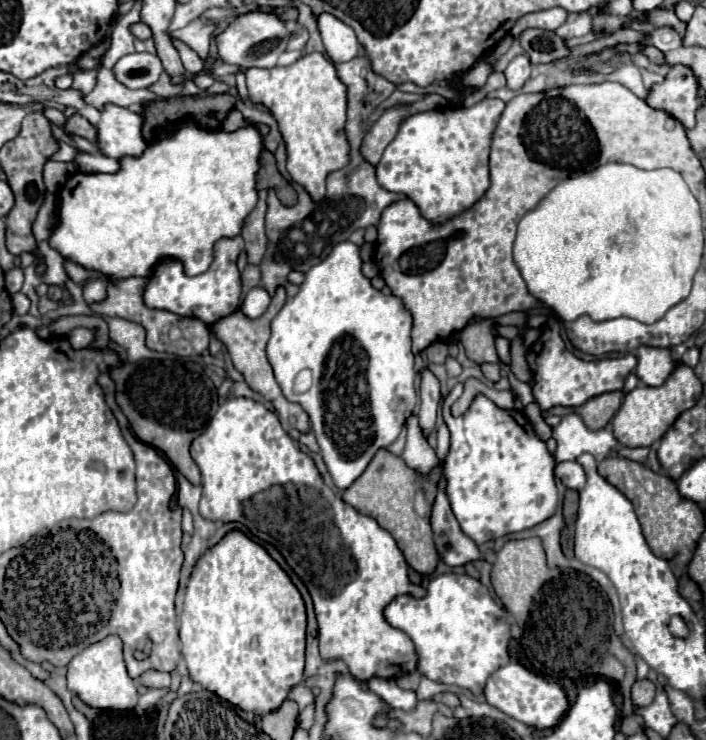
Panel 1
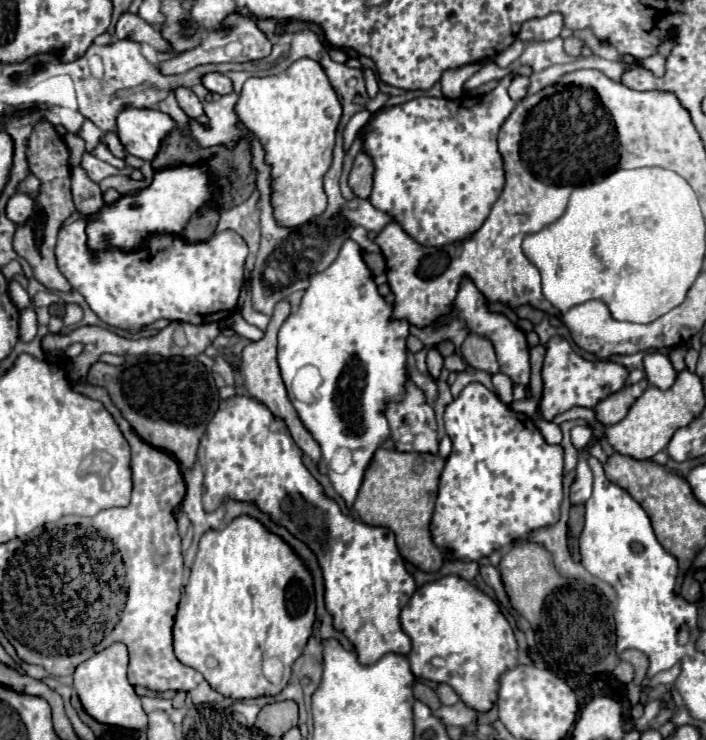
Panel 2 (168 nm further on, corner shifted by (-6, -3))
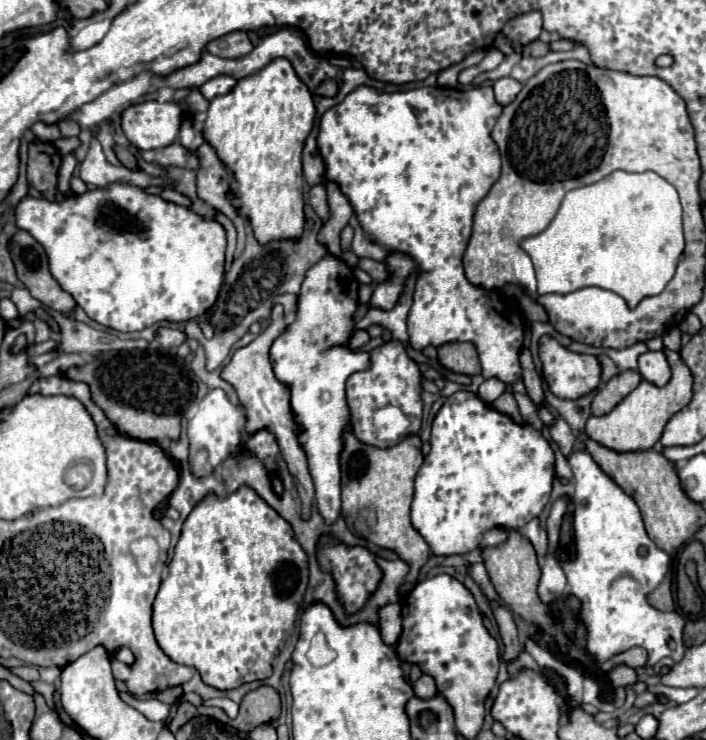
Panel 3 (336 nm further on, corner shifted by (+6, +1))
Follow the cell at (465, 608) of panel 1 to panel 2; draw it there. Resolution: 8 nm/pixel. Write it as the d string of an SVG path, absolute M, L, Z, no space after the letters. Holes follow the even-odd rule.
M448 575L416 589L402 609L400 623L404 633L412 639L408 661L416 677L448 683L476 713L486 713L494 707L498 699L498 679L518 665L514 631L496 601L462 577ZM436 657L444 659L444 667L436 669L432 665Z

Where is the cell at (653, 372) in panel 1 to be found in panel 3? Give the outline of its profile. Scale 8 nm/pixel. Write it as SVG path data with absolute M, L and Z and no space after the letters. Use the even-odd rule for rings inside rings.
M648 351L638 357L638 371L640 375L654 383L654 385L666 385L670 379L670 367L662 351Z

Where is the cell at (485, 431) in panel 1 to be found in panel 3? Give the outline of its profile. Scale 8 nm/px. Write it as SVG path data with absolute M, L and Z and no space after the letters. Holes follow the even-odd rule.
M456 391L446 399L434 417L429 443L432 449L416 475L412 525L438 557L464 555L466 551L494 545L498 535L500 541L506 541L510 531L538 517L550 501L554 479L554 451L550 443L534 427L514 423L470 391Z

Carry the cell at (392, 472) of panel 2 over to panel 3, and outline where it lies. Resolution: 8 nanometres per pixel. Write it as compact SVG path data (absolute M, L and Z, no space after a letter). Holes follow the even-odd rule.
M351 428L344 431L344 451L342 451L342 515L350 529L354 529L362 539L378 547L396 551L402 561L410 565L408 581L402 593L408 593L416 585L420 569L430 557L430 547L422 535L410 523L410 503L414 495L414 477L424 461L418 445L418 435L410 435L394 447L378 449L364 445L350 435Z

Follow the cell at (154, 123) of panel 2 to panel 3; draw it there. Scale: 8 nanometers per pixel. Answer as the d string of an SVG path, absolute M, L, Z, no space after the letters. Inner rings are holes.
M144 101L122 111L122 131L136 149L160 149L178 137L182 103Z

